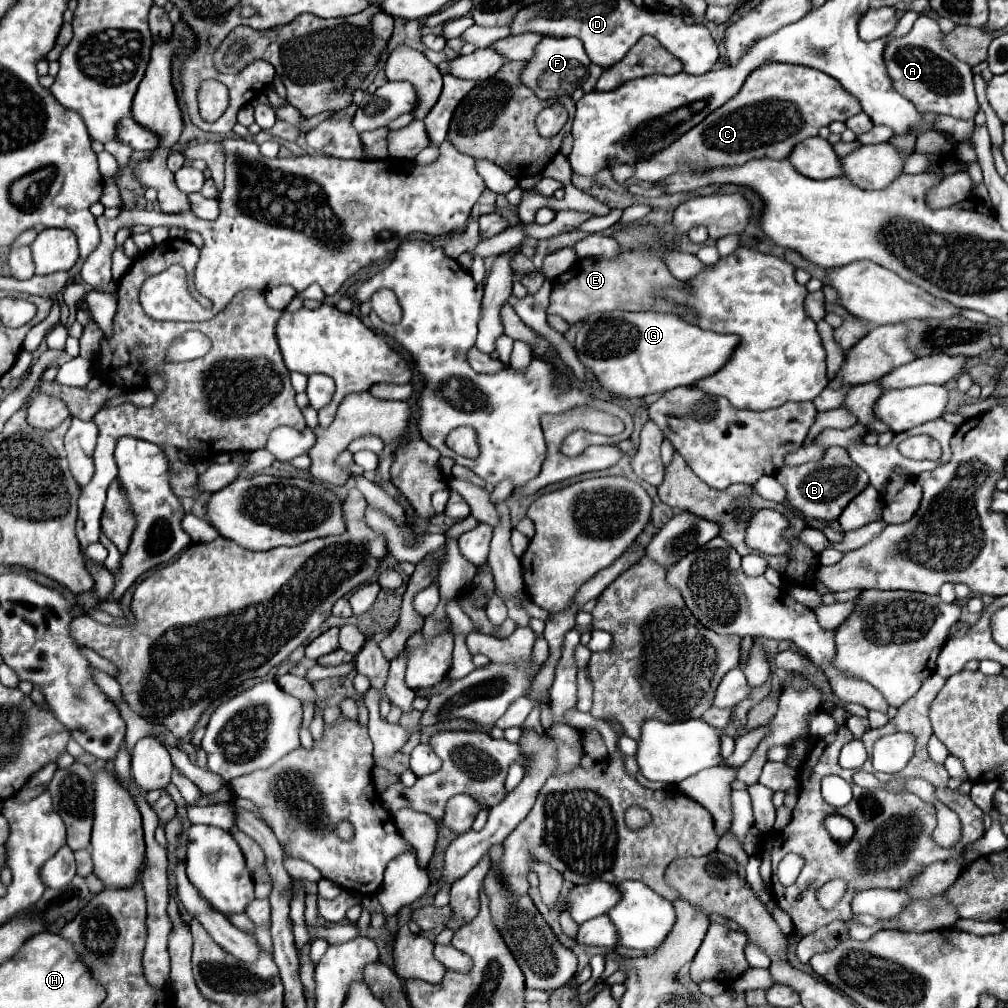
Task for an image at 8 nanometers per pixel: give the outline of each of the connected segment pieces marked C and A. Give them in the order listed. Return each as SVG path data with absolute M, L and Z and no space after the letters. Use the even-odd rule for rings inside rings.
M763 64L747 76L737 96L729 98L701 124L685 132L669 148L653 154L649 160L637 160L633 164L635 178L659 182L679 170L703 172L721 166L741 166L753 158L783 160L793 152L797 142L817 136L821 126L829 126L835 120L845 122L859 112L859 100L823 72L801 64Z
M921 16L913 24L909 34L901 38L891 38L883 50L883 60L893 88L901 92L901 96L911 100L917 112L949 114L961 120L975 118L979 104L973 90L971 66L961 62L947 50L947 46L943 44L943 32L933 18Z

